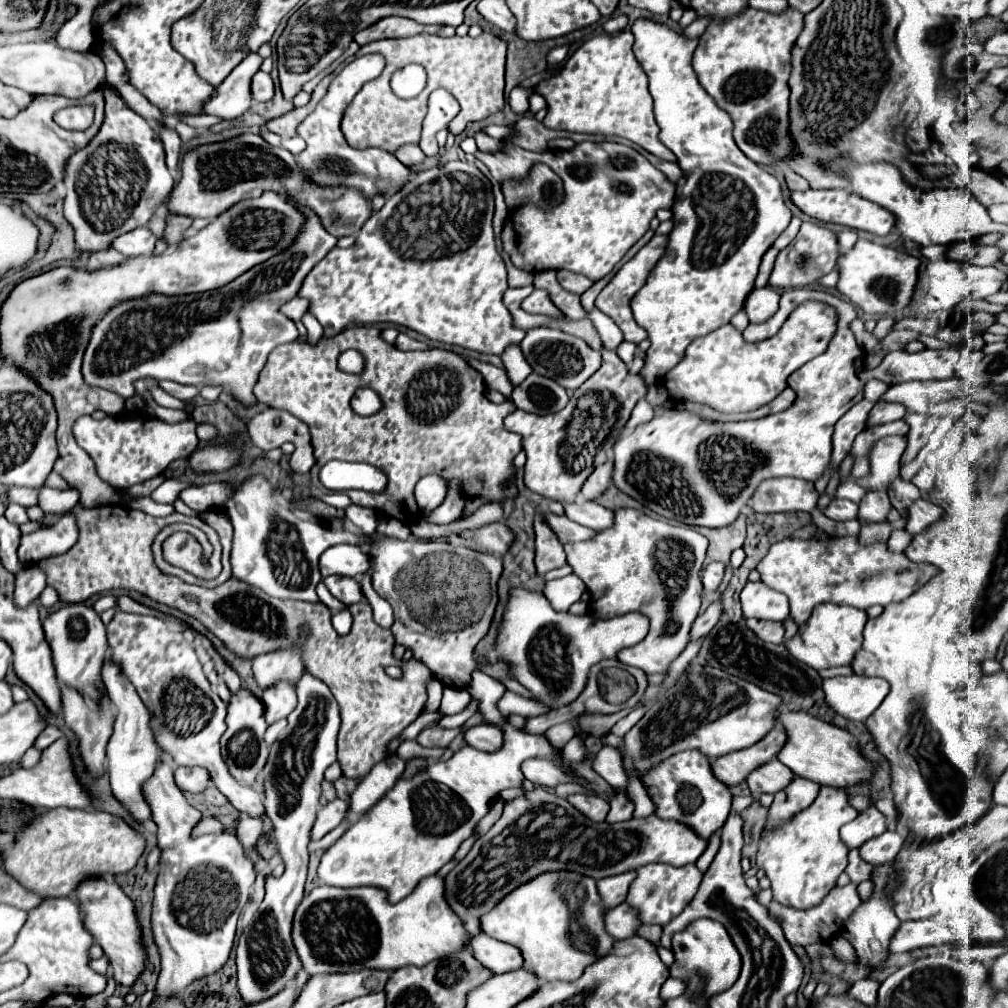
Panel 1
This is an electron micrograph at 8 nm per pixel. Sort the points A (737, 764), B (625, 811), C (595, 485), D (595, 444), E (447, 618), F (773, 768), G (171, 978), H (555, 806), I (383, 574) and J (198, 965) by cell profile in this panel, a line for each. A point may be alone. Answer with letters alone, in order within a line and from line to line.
A
B
C
D
E I
F
G J
H

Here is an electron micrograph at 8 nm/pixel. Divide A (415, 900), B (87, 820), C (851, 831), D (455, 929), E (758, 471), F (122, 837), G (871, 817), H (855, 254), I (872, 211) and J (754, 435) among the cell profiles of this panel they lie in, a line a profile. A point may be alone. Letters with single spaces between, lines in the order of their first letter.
A D
B F
C G
E J
H
I

